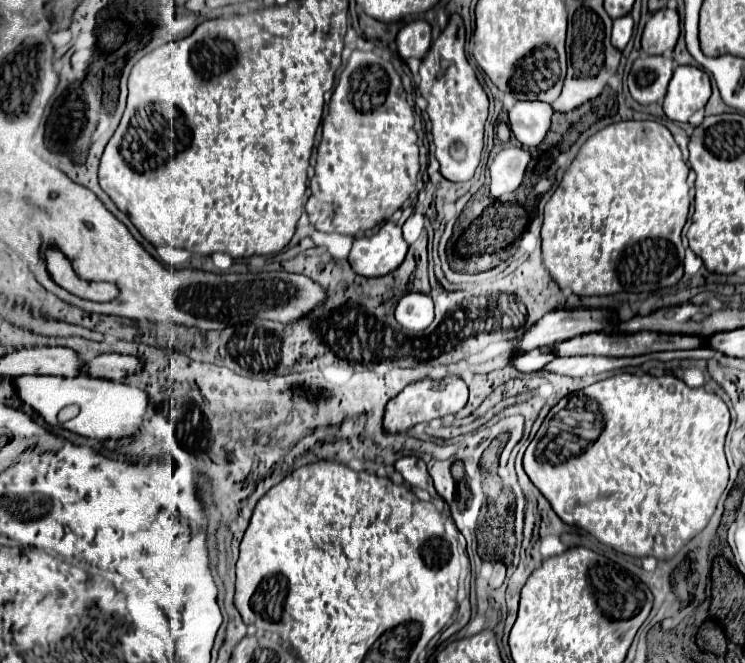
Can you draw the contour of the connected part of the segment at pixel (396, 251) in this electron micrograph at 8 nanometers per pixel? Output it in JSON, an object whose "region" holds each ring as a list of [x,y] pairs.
{"region":[[[407,207],[403,209],[399,221],[387,221],[371,237],[355,239],[349,255],[349,263],[355,273],[363,277],[381,277],[395,271],[403,263],[407,255],[407,243],[401,235],[401,227],[411,213],[413,209]]]}

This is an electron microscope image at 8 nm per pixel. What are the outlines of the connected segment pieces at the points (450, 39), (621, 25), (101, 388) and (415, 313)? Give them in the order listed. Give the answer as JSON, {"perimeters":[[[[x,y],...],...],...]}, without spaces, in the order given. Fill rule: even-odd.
{"perimeters":[[[[451,15],[447,27],[433,41],[427,55],[419,65],[419,91],[425,97],[427,115],[433,123],[433,143],[437,147],[435,157],[441,163],[441,173],[449,181],[469,181],[479,165],[483,149],[483,125],[487,119],[487,95],[477,81],[473,67],[469,65],[463,45],[465,31],[461,31],[461,15]]],[[[625,15],[625,17],[619,17],[613,21],[613,35],[611,35],[611,43],[615,43],[615,47],[619,51],[625,49],[625,45],[629,43],[633,35],[633,19],[631,15]]],[[[21,375],[11,379],[17,397],[31,405],[49,425],[57,423],[57,413],[65,405],[79,405],[81,413],[75,419],[63,423],[63,429],[79,433],[83,437],[93,439],[119,439],[133,435],[145,415],[147,409],[147,395],[131,385],[115,383],[109,379],[87,379],[87,375],[77,377],[59,377],[59,375]]],[[[409,293],[399,299],[395,319],[411,331],[423,331],[433,321],[433,301],[425,293]]]]}

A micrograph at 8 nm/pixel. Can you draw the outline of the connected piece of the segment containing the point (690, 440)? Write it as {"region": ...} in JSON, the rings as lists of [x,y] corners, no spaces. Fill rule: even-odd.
{"region":[[[621,373],[585,387],[579,395],[571,393],[563,397],[545,417],[535,439],[529,443],[523,467],[535,487],[543,491],[553,511],[567,525],[591,533],[603,545],[625,555],[671,559],[705,529],[727,487],[729,467],[723,443],[729,421],[729,409],[723,399],[703,387],[691,389],[675,375],[637,377]],[[585,399],[595,399],[599,409],[583,411]],[[577,413],[581,419],[585,417],[591,427],[577,427]]]}

